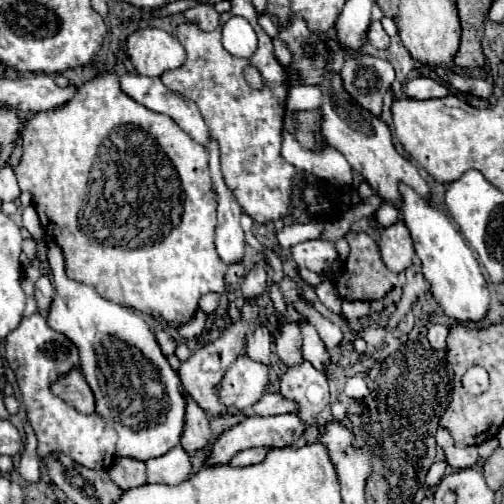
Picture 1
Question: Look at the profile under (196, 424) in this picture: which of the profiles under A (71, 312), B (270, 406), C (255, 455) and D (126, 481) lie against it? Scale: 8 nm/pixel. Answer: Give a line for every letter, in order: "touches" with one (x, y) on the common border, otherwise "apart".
A: touches (183, 417)
B: apart
C: apart
D: apart

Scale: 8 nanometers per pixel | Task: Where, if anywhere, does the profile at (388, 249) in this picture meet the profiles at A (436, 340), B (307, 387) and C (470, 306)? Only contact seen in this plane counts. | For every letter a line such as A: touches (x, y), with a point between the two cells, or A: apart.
A: apart
B: apart
C: touches (410, 236)

